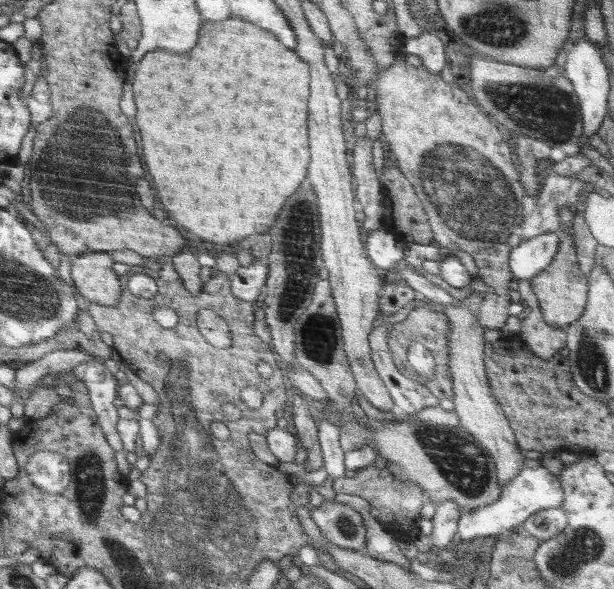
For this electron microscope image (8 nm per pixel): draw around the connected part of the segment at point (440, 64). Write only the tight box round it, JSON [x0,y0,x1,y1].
[400,31,444,75]

